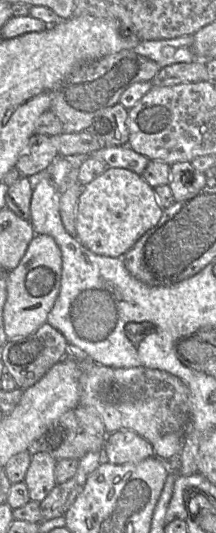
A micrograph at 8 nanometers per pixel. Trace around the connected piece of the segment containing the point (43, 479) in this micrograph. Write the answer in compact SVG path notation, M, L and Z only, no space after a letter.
M47 452L32 453L31 462L24 479L30 500L42 502L56 486L56 463L57 460Z

